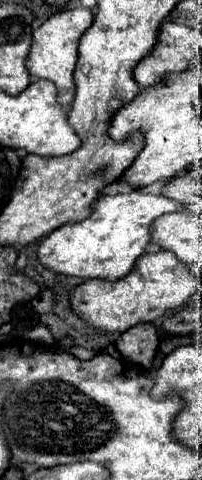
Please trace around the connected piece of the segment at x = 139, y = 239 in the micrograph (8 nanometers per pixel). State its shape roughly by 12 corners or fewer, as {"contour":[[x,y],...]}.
{"contour":[[163,194],[101,196],[89,218],[53,230],[39,262],[119,280],[153,222],[183,210]]}

